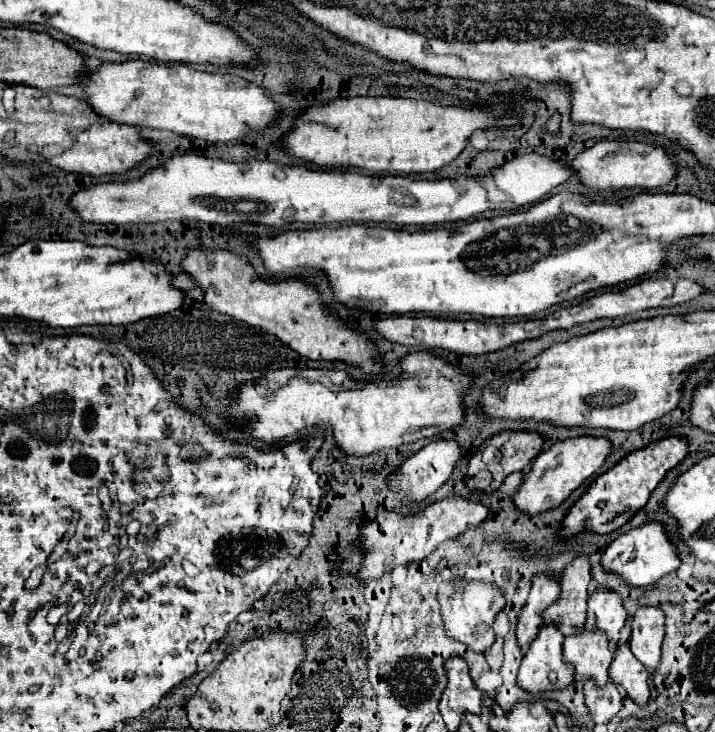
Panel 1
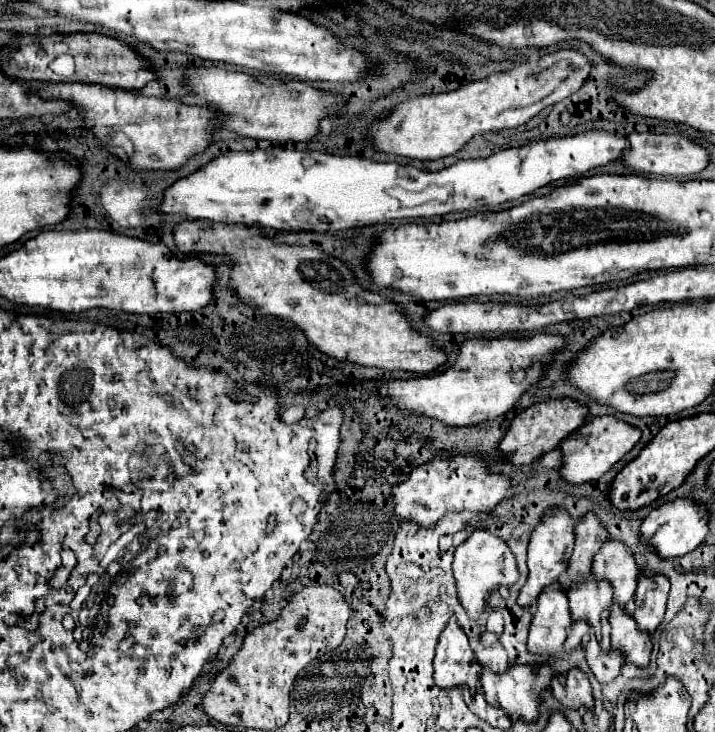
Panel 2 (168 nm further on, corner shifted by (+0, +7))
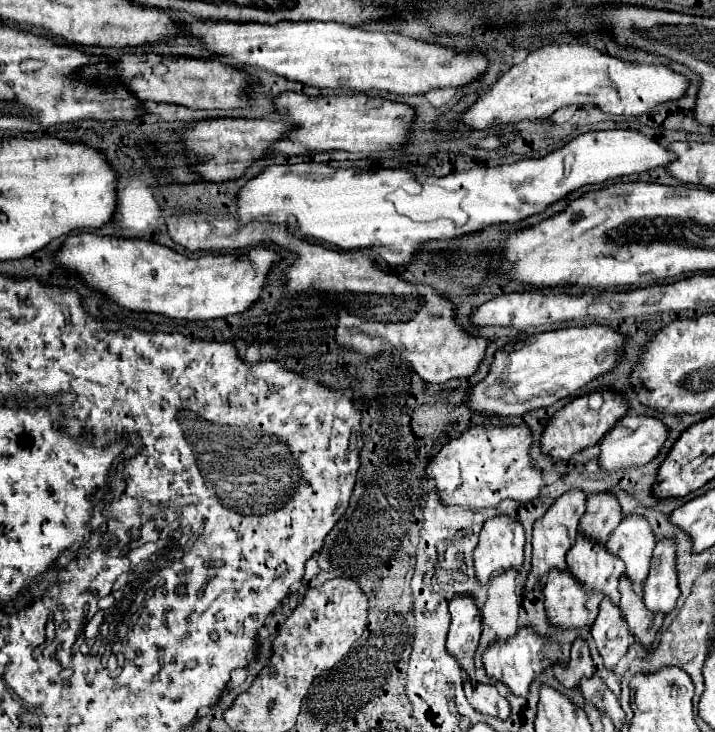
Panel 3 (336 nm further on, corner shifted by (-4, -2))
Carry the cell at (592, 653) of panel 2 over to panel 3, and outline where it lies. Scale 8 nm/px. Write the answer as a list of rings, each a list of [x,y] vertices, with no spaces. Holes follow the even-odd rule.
[[[603,598],[599,606],[599,616],[591,626],[591,634],[603,656],[605,668],[615,668],[619,658],[627,654],[627,646],[631,642],[631,632],[627,630],[627,622],[623,622],[623,614],[619,606]]]

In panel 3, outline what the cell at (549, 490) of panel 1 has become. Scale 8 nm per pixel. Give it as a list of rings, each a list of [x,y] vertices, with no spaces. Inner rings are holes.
[[[627,414],[623,416],[613,430],[599,442],[601,454],[599,454],[599,464],[605,472],[615,472],[615,470],[625,470],[631,466],[645,466],[651,462],[655,456],[659,456],[665,440],[669,438],[669,428],[659,420],[651,416],[633,416]]]

